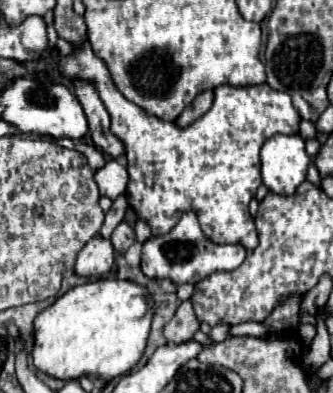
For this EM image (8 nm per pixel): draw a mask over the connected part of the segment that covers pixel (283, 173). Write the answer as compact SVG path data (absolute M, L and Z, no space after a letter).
M274 135L260 151L262 181L278 195L292 195L300 183L306 181L310 157L300 135Z

